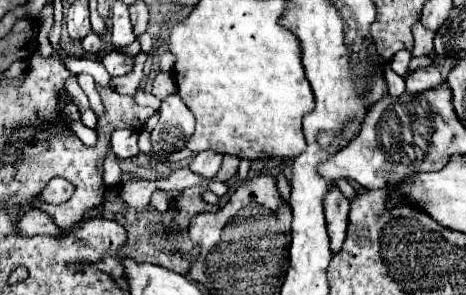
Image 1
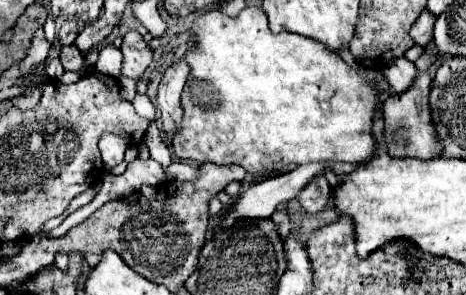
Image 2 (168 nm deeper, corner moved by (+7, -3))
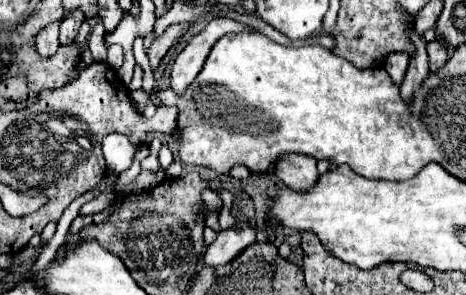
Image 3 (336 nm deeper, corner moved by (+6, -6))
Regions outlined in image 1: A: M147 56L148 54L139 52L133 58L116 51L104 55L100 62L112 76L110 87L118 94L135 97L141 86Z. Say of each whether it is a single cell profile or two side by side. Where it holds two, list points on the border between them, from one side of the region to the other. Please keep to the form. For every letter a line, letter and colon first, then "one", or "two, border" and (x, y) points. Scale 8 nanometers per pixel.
A: two, border (134, 58), (132, 67), (126, 73), (112, 77)

